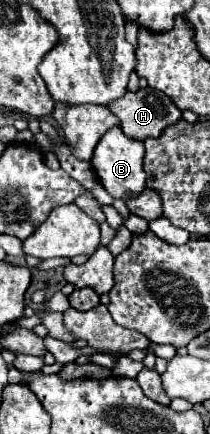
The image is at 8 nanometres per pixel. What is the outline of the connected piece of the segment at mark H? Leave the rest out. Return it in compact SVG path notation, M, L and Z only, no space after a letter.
M149 89L149 93L125 93L121 99L113 101L109 109L121 121L123 133L137 141L159 137L167 125L181 119L181 111L173 101L155 89Z

